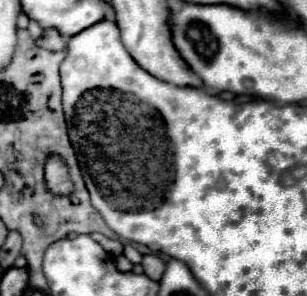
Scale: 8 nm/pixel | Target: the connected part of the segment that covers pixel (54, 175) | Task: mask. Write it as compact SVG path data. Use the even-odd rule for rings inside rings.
M53 155L47 159L45 165L45 181L47 181L47 189L55 195L69 195L73 185L67 177L67 165L65 161L61 161L61 157Z

